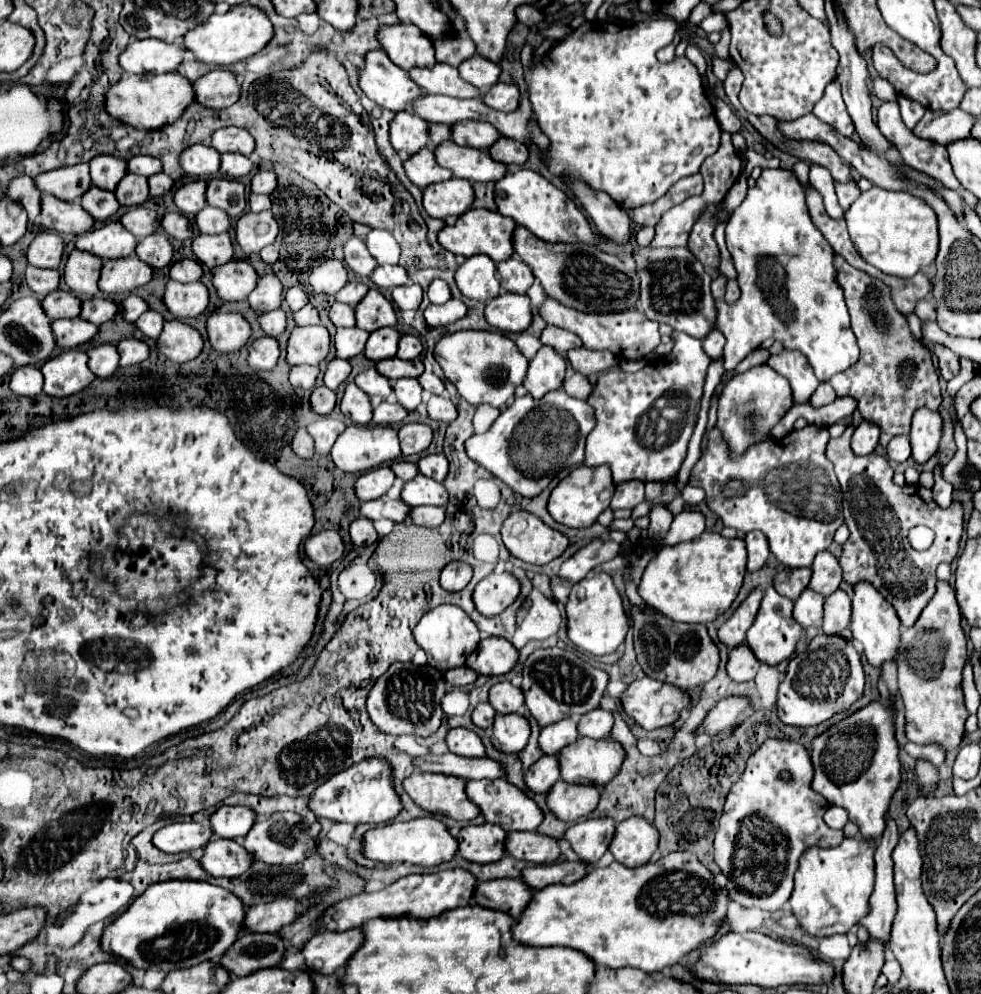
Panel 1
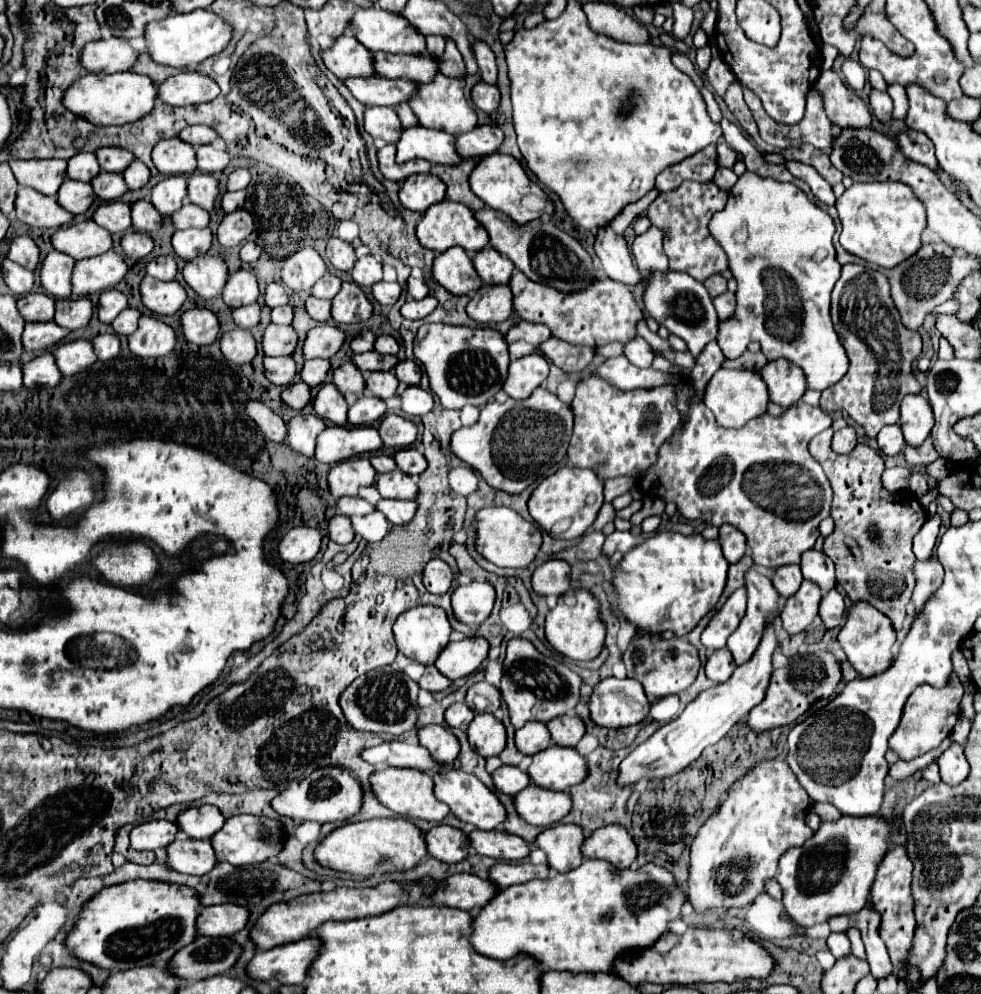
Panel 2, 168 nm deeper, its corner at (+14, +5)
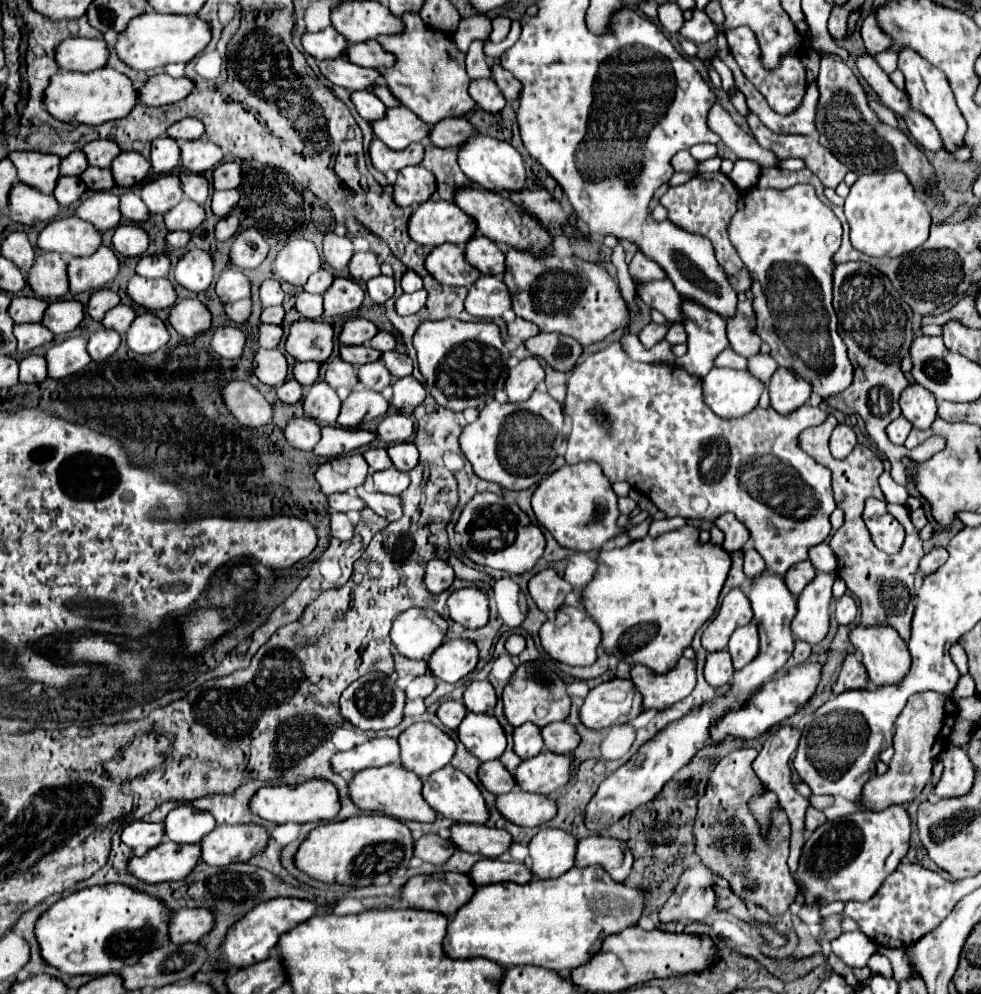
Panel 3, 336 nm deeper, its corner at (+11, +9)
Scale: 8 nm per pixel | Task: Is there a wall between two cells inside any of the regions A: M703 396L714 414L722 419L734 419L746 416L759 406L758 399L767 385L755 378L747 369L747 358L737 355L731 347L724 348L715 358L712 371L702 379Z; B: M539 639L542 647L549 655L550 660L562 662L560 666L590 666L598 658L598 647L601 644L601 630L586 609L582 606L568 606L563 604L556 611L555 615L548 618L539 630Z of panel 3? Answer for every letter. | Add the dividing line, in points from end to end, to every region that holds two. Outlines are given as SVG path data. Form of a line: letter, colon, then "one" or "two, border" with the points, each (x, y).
A: two, border (713, 367), (723, 366), (746, 369)
B: one

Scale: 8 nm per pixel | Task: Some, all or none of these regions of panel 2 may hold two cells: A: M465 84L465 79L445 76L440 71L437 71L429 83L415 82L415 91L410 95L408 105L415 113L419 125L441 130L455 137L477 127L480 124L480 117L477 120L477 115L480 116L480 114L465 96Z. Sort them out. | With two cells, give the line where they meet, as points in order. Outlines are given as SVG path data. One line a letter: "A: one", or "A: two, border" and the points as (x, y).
A: one

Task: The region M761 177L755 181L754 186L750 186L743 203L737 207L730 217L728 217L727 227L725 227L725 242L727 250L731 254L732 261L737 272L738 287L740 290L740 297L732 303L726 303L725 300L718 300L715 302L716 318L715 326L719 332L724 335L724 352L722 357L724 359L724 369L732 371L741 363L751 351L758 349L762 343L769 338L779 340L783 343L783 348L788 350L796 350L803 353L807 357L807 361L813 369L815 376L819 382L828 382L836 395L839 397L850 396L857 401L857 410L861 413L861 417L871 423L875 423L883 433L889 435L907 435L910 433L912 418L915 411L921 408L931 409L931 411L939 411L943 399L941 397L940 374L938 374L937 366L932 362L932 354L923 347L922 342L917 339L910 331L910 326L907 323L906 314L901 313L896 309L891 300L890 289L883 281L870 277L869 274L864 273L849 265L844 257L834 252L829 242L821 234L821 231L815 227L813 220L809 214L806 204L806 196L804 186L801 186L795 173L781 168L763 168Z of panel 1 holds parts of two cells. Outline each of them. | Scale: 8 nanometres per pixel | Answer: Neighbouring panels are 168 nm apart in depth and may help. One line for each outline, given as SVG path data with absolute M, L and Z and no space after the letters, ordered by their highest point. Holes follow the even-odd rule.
M763 168L761 177L750 186L743 203L728 217L725 242L737 272L740 297L732 303L715 302L715 326L724 335L724 369L732 371L751 351L769 338L779 340L783 348L796 350L807 357L819 382L828 382L835 374L853 365L860 349L845 303L845 293L837 282L834 249L815 227L806 204L804 186L795 173L781 168Z
M834 252L837 282L845 293L850 324L860 354L855 363L828 381L836 395L850 396L857 401L861 417L875 423L883 433L910 433L915 411L921 408L939 411L941 397L940 374L932 362L932 354L910 331L906 314L896 309L890 289L883 281L870 277L849 265L844 257Z

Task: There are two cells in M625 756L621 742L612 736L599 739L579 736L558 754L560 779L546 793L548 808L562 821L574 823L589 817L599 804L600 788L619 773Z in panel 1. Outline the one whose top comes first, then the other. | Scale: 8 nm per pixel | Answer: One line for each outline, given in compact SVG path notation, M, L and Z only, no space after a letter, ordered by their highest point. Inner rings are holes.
M579 736L558 754L560 763L560 779L567 784L595 784L604 787L621 770L626 752L621 742L612 736L599 739Z
M561 779L546 794L548 808L558 819L572 823L589 817L600 801L597 785L567 784Z

